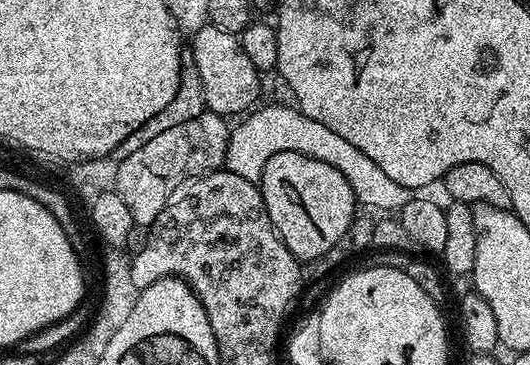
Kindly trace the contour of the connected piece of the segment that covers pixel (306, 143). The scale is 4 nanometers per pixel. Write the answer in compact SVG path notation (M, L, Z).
M277 103L274 107L260 107L250 110L238 122L242 123L230 130L224 170L260 184L263 165L267 165L267 161L275 157L275 153L303 153L307 157L327 161L327 165L335 165L335 169L339 169L339 173L347 177L362 208L374 207L381 211L377 213L397 213L403 205L407 205L411 197L410 188L399 185L399 181L391 181L391 177L387 177L387 173L383 173L383 169L379 169L379 165L375 165L375 161L371 161L367 153L355 149L351 141L346 141L339 137L339 133L327 129L327 125L307 117L296 106L284 107Z

